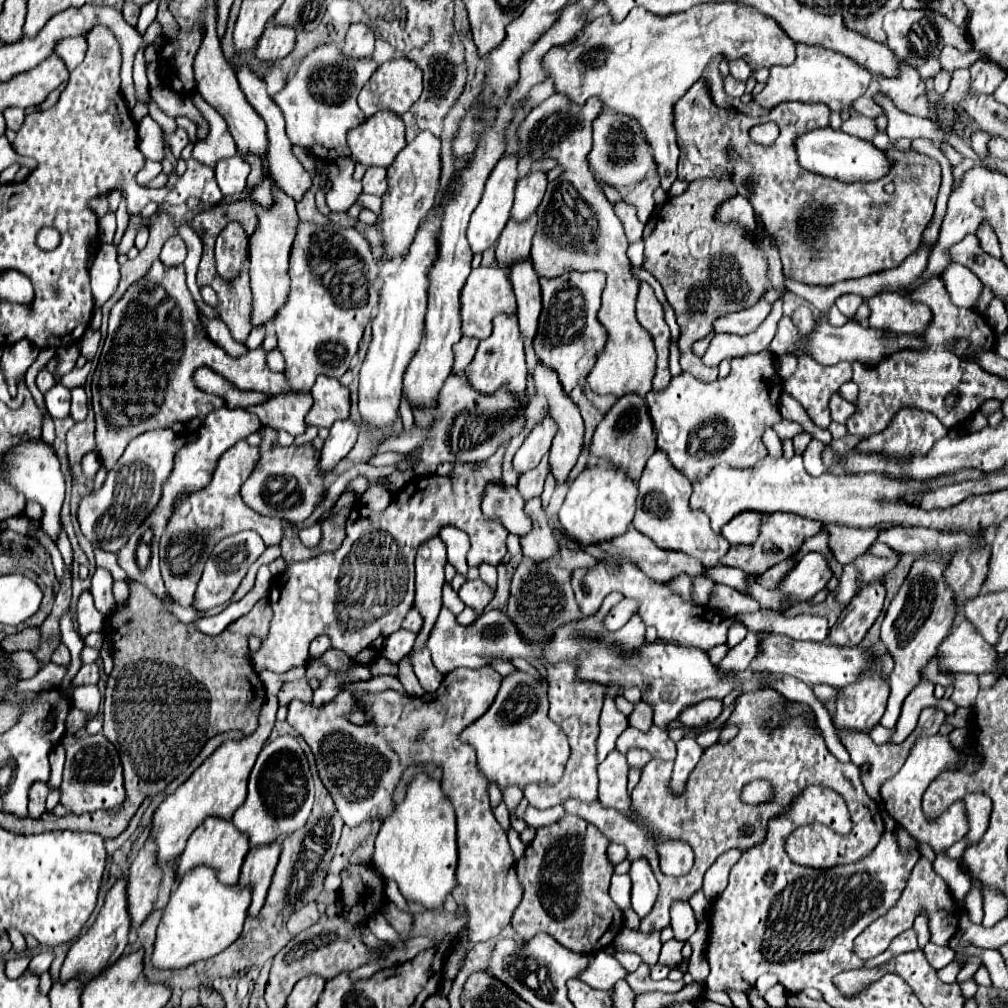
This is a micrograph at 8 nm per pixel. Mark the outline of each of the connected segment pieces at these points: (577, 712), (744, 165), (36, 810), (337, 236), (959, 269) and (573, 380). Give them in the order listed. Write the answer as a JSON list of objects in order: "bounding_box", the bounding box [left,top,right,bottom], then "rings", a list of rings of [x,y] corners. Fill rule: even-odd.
[{"bounding_box":[524,663,606,809],"rings":[[[558,663],[546,665],[548,669],[548,701],[550,701],[550,719],[564,729],[568,735],[572,753],[566,763],[564,775],[556,785],[528,785],[524,789],[524,797],[536,809],[554,807],[568,799],[578,799],[582,803],[596,803],[598,801],[598,777],[596,777],[596,737],[598,737],[598,719],[604,701],[606,689],[598,683],[584,681],[576,675],[576,665],[572,663]]]},{"bounding_box":[674,77,940,285],"rings":[[[700,77],[686,91],[686,95],[674,105],[674,121],[676,121],[676,137],[680,147],[678,179],[694,181],[694,179],[712,177],[712,179],[732,181],[738,193],[752,203],[754,213],[760,217],[764,231],[768,231],[768,235],[780,249],[784,275],[790,279],[810,285],[834,285],[844,279],[860,279],[864,275],[896,267],[920,245],[922,231],[934,215],[934,205],[940,189],[940,165],[938,161],[914,149],[896,151],[894,157],[896,165],[892,173],[870,183],[862,183],[862,181],[842,183],[830,177],[812,175],[800,167],[794,141],[802,133],[830,125],[830,107],[824,103],[780,103],[762,117],[748,117],[740,111],[718,107],[712,101],[706,79]],[[768,121],[774,121],[780,127],[778,139],[768,147],[750,141],[748,137],[750,127]]]},{"bounding_box":[28,783,48,817],"rings":[[[34,783],[30,787],[28,794],[28,811],[30,817],[40,817],[46,805],[46,795],[48,795],[48,785],[46,783]]]},{"bounding_box":[274,223,376,391],"rings":[[[300,223],[298,233],[292,245],[290,253],[290,293],[286,303],[280,307],[280,311],[274,317],[276,337],[278,337],[278,349],[286,359],[284,377],[288,385],[296,391],[310,391],[318,375],[330,375],[340,377],[344,371],[348,371],[350,361],[354,353],[358,351],[358,343],[362,339],[364,327],[368,319],[372,317],[372,305],[376,307],[376,295],[372,301],[372,295],[368,293],[370,279],[368,275],[376,267],[372,247],[366,241],[364,235],[360,235],[352,227],[338,227],[338,225],[326,225],[326,237],[322,227],[316,227],[312,223]]]},{"bounding_box":[942,263,984,309],"rings":[[[950,263],[944,269],[942,277],[946,277],[946,287],[950,289],[950,297],[954,305],[966,307],[966,309],[976,307],[980,293],[984,289],[984,283],[976,279],[976,275],[970,269],[966,269],[966,265]]]},{"bounding_box":[534,271,608,393],"rings":[[[570,271],[558,277],[540,277],[542,285],[542,315],[538,333],[534,337],[536,357],[558,371],[564,389],[570,393],[592,371],[598,355],[602,353],[608,333],[596,319],[600,309],[600,295],[606,285],[606,275],[600,271]]]}]

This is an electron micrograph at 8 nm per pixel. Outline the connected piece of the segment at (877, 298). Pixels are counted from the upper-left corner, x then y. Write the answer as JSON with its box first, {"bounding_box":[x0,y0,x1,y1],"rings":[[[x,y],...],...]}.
{"bounding_box":[866,293,930,333],"rings":[[[878,293],[866,299],[870,309],[870,327],[872,329],[894,329],[894,333],[916,333],[930,321],[930,309],[926,305],[914,305],[906,301],[900,293]]]}

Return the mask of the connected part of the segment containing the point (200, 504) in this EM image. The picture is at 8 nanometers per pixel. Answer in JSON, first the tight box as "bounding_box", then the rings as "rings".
{"bounding_box":[160,441,298,607],"rings":[[[238,441],[218,459],[212,479],[206,487],[198,491],[182,493],[176,499],[174,511],[160,539],[160,569],[162,569],[164,585],[176,603],[184,607],[192,605],[196,583],[202,575],[204,563],[208,561],[214,545],[220,539],[234,535],[238,531],[250,529],[250,531],[256,531],[266,541],[266,545],[278,545],[284,537],[286,527],[298,533],[298,527],[294,523],[286,519],[276,519],[276,517],[264,517],[242,501],[240,487],[250,475],[250,469],[254,469],[256,459],[258,459],[258,447],[250,447],[246,441]]]}

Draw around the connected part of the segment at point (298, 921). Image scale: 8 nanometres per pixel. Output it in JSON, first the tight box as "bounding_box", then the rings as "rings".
{"bounding_box":[288,901,322,937],"rings":[[[310,901],[310,903],[306,903],[304,907],[296,909],[296,911],[290,915],[290,919],[288,919],[288,931],[290,931],[290,935],[296,937],[296,935],[302,933],[304,929],[312,927],[314,923],[318,923],[320,915],[322,915],[322,913],[320,913],[320,909],[318,909],[318,905],[316,905],[314,901]]]}

